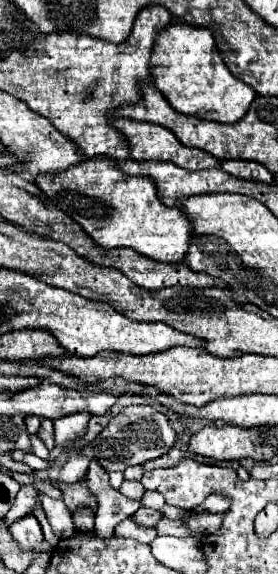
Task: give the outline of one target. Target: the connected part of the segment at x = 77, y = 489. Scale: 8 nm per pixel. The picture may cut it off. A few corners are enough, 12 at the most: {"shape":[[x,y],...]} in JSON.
{"shape":[[85,478],[75,484],[55,484],[69,512],[91,508],[97,498],[87,492]]}

